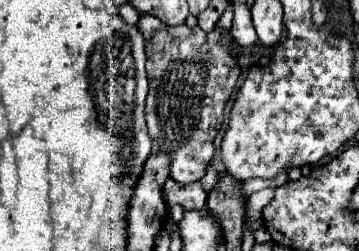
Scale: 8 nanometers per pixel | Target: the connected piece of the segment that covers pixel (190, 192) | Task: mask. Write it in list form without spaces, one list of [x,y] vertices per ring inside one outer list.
[[[171,177],[165,181],[165,201],[169,207],[173,205],[181,205],[185,209],[203,209],[207,205],[207,191],[201,187],[199,181],[189,183],[189,185],[181,185],[177,181],[173,181]]]

